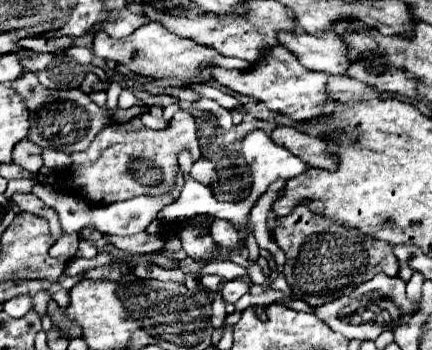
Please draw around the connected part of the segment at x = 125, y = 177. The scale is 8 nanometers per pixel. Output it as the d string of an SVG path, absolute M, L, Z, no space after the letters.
M178 111L172 119L172 125L164 131L152 131L142 127L140 131L126 131L128 125L138 125L140 121L116 123L110 129L102 129L98 137L92 141L88 151L72 153L72 167L66 171L66 183L78 195L86 197L96 205L106 205L122 199L130 199L134 195L166 195L172 193L174 201L178 199L184 175L178 167L178 153L182 149L190 149L194 159L200 157L200 143L196 137L196 119L188 111Z

